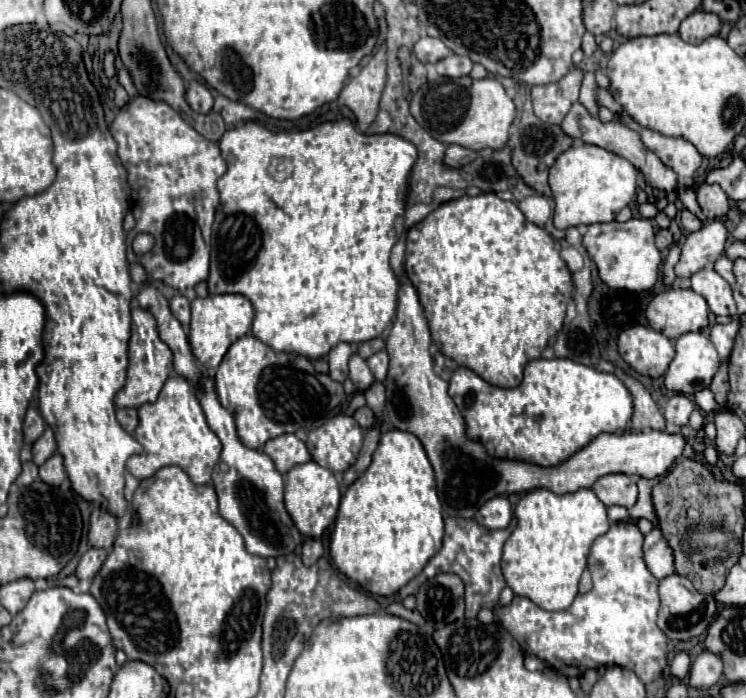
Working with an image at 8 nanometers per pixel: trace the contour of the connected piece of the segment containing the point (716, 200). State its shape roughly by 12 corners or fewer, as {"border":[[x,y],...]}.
{"border":[[716,184],[696,188],[706,218],[718,220],[728,212],[728,196]]}

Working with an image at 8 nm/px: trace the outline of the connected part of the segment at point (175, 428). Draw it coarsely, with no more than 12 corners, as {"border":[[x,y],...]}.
{"border":[[170,376],[138,408],[142,458],[126,470],[146,480],[180,466],[210,484],[220,440],[194,388]]}

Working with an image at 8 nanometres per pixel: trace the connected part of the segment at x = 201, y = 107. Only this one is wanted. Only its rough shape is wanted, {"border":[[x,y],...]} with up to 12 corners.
{"border":[[190,82],[186,100],[200,114],[214,104],[210,90]]}

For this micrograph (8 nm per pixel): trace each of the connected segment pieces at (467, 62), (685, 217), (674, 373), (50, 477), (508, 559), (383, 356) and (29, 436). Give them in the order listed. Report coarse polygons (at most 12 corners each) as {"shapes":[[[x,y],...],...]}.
{"shapes":[[[452,54],[436,64],[440,76],[460,78],[470,74],[472,60]],[[682,210],[680,226],[684,232],[696,232],[704,224],[690,212]],[[702,332],[676,338],[664,384],[694,394],[710,386],[718,352]],[[56,452],[40,466],[40,478],[58,486],[64,478],[62,456]],[[590,488],[520,498],[506,584],[544,610],[578,594],[610,528]],[[386,350],[370,356],[368,362],[376,380],[382,382],[388,370]],[[28,408],[24,440],[28,444],[44,432],[46,422],[38,408]]]}

